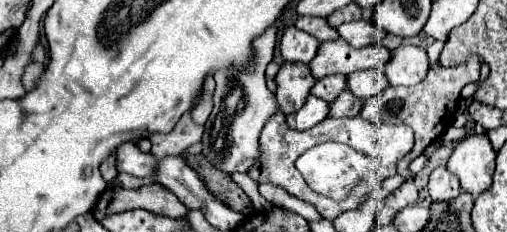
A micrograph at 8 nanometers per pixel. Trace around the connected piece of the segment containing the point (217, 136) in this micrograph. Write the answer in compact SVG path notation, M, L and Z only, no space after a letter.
M278 25L270 27L262 37L254 41L256 59L252 65L252 71L236 71L236 69L224 69L214 75L216 79L216 91L214 91L214 109L204 123L204 135L202 135L202 155L220 171L224 173L246 173L256 159L260 157L260 145L258 137L262 127L268 123L268 119L278 111L278 103L274 99L274 93L268 91L264 83L264 71L266 65L272 61L274 41L276 41L276 29Z

